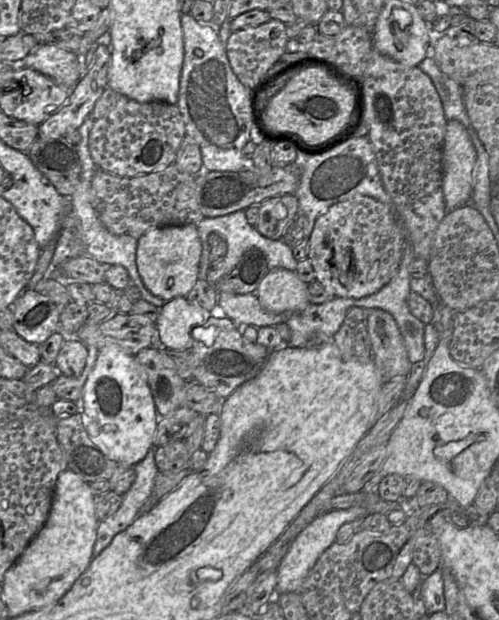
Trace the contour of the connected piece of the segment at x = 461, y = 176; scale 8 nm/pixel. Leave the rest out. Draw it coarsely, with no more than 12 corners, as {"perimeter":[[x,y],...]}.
{"perimeter":[[447,120],[442,191],[447,212],[469,204],[476,150]]}

